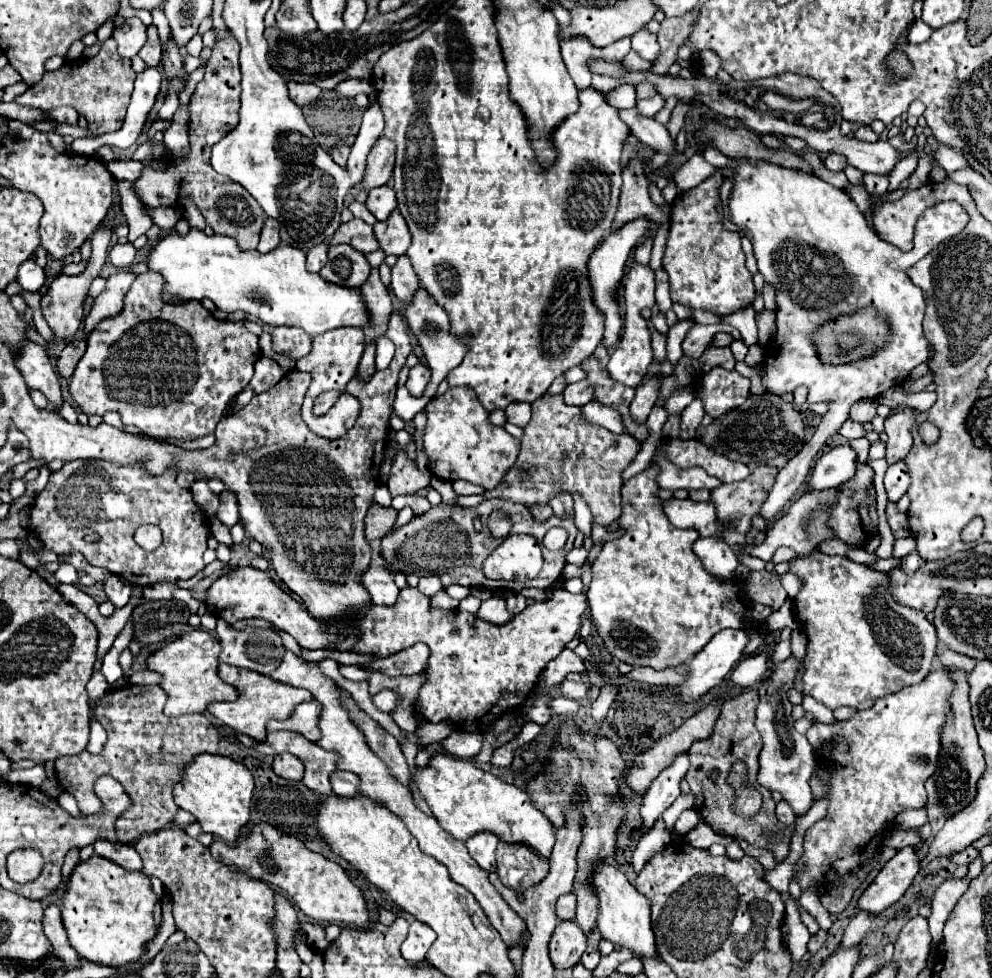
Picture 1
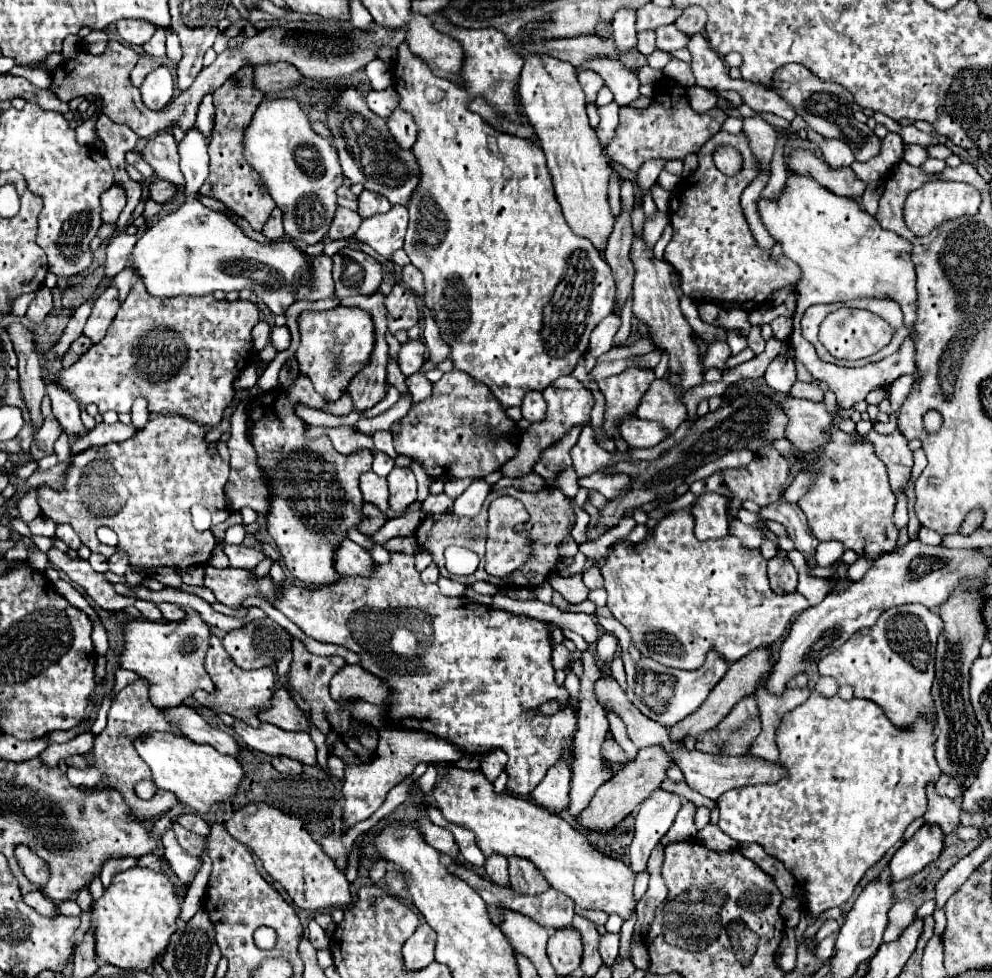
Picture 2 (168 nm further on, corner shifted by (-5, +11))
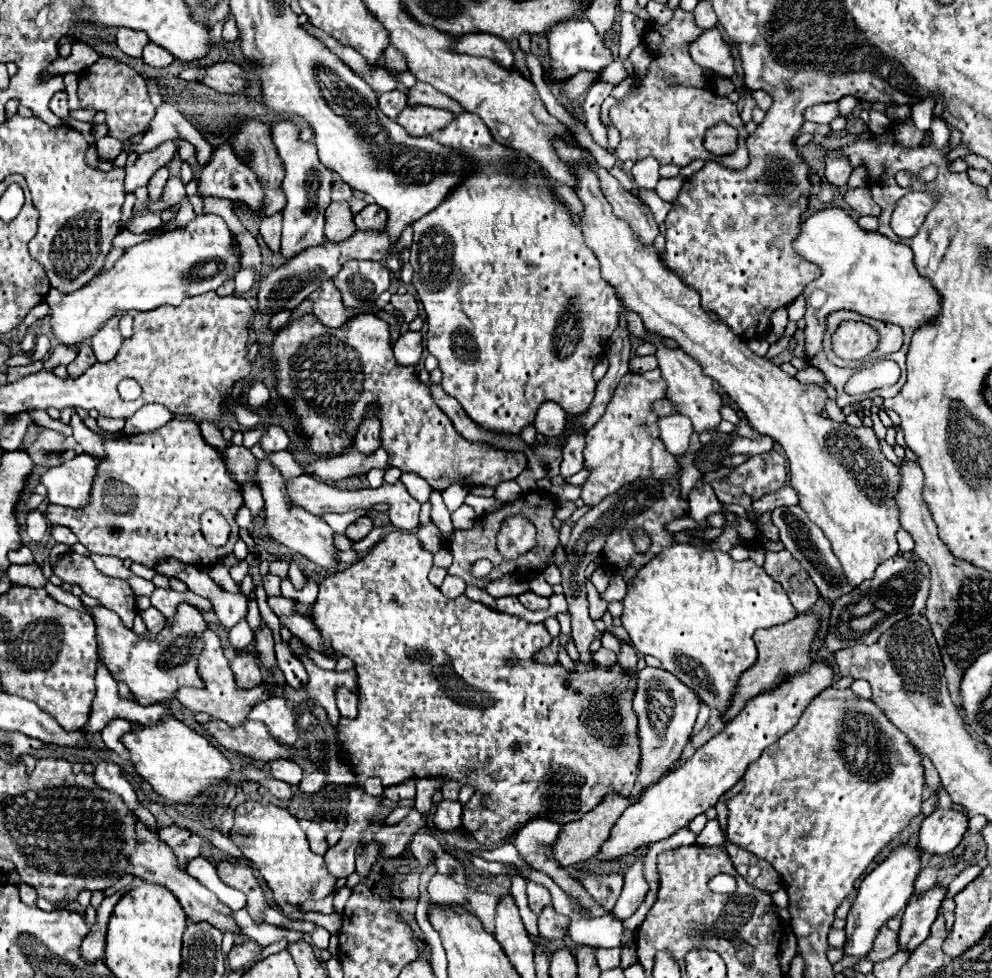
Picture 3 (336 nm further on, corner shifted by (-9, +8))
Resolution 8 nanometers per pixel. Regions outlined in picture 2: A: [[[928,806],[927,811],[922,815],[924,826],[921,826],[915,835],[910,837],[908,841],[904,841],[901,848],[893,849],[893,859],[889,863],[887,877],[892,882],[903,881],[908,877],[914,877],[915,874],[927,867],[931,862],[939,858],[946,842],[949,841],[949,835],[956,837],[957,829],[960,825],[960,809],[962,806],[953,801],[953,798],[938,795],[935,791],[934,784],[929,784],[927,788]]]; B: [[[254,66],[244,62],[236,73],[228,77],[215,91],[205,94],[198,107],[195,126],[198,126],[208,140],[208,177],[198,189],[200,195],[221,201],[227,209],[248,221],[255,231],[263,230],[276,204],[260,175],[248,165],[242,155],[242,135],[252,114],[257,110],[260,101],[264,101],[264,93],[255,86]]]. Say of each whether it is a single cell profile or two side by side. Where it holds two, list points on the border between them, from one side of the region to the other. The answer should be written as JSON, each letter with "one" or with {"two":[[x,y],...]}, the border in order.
{"A":{"two":[[924,825],[935,825],[942,833],[945,842]]},"B":{"two":[[212,93],[213,123],[208,139]]}}

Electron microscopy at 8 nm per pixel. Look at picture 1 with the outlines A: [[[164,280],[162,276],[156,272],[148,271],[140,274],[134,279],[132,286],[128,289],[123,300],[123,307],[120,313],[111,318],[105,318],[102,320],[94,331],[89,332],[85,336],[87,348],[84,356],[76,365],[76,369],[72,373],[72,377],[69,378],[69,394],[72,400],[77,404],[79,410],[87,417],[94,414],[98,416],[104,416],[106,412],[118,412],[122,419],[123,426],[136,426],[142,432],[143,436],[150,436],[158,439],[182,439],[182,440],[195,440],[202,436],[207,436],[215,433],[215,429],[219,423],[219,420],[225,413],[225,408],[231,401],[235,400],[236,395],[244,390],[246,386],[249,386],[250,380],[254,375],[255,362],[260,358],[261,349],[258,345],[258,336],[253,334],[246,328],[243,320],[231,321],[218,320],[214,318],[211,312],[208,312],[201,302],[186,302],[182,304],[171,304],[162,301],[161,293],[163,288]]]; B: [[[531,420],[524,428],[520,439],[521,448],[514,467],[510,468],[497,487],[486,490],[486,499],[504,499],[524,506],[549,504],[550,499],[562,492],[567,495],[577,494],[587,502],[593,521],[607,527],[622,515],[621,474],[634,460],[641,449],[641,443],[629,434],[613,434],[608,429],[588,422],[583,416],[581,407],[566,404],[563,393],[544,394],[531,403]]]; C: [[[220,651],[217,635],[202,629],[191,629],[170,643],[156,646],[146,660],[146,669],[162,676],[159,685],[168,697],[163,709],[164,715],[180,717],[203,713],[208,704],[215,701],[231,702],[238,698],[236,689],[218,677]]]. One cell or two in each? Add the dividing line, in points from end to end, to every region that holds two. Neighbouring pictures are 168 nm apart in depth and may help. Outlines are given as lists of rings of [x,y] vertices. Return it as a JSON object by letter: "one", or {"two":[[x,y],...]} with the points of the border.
{"A":"one","B":"one","C":"one"}

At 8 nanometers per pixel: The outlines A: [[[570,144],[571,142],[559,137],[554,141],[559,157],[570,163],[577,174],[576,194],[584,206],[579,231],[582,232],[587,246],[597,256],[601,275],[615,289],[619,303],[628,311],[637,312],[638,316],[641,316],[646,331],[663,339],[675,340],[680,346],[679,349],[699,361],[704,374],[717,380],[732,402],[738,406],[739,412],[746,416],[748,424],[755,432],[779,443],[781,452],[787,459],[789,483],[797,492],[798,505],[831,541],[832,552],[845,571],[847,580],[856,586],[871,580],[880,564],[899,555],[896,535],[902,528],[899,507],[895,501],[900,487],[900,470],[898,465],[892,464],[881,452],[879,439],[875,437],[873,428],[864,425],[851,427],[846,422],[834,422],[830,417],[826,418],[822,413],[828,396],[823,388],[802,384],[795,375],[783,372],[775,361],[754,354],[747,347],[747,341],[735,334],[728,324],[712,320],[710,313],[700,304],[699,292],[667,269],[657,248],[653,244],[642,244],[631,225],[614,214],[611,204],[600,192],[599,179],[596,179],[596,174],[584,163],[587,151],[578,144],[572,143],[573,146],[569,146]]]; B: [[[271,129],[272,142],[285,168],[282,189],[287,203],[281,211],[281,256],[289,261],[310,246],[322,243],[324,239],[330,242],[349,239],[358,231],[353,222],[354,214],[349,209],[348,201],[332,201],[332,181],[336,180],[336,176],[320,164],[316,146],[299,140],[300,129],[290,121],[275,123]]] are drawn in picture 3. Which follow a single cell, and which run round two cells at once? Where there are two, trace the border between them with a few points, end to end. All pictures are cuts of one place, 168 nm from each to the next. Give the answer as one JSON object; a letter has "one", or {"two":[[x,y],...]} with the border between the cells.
{"A":"one","B":{"two":[[331,200],[324,209],[323,232],[325,238]]}}

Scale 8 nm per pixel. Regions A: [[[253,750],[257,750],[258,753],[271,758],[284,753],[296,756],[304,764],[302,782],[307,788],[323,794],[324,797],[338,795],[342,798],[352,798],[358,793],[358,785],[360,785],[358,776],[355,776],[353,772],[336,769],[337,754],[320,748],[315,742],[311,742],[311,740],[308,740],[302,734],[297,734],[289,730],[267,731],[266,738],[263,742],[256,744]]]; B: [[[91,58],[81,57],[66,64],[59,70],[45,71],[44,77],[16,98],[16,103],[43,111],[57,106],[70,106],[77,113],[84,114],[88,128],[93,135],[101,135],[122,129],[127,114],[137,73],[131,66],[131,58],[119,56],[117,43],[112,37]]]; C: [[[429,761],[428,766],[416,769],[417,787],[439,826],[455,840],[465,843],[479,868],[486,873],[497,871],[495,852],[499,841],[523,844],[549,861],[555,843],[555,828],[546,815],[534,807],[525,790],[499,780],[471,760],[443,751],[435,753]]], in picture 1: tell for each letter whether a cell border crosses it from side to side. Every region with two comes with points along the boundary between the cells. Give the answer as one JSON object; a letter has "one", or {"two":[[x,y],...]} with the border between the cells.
{"A":{"two":[[337,769],[328,777],[330,790],[333,794]]},"B":"one","C":{"two":[[499,840],[488,831],[484,831],[472,835],[465,843]]}}

